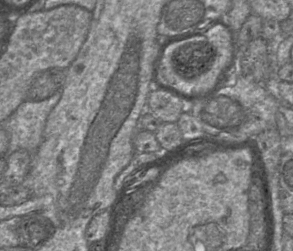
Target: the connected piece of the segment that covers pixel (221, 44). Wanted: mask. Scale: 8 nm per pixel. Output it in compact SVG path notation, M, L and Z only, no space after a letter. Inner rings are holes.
M222 21L213 22L203 34L179 37L168 41L162 46L159 65L154 75L154 86L157 86L157 84L169 86L193 97L207 95L218 90L219 85L226 77L234 75L234 57L233 33ZM188 45L199 45L197 57L188 59L185 56L178 55ZM180 66L197 68L181 70Z

